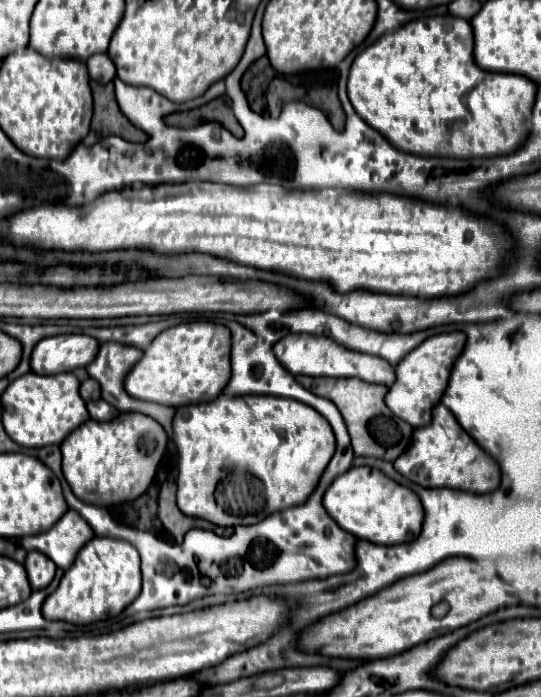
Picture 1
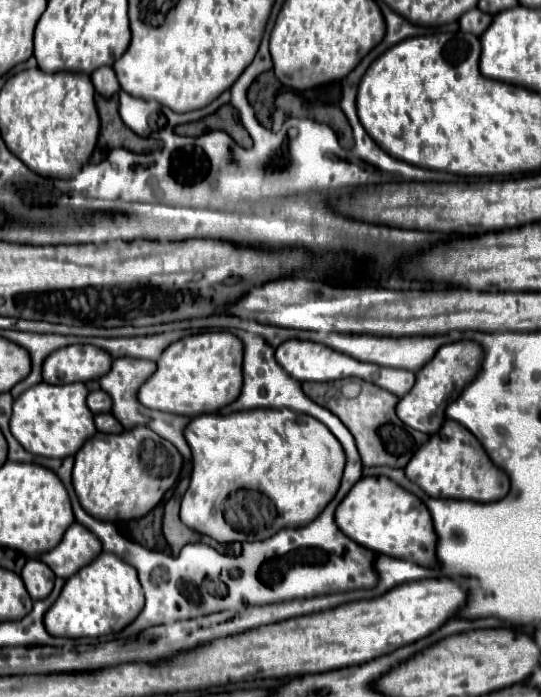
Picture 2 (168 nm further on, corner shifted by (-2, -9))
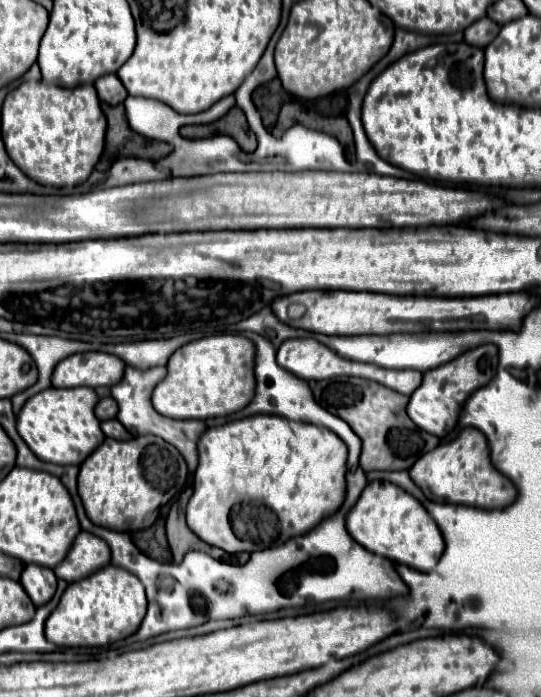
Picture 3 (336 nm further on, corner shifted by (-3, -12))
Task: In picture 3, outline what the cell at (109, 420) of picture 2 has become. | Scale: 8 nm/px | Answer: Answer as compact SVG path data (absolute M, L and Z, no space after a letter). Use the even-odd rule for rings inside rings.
M105 420L101 422L101 430L105 432L105 436L115 438L115 440L129 440L131 434L125 430L125 426L119 420Z

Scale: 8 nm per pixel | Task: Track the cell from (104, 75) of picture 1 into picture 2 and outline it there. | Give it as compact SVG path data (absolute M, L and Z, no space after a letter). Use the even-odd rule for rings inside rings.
M100 67L90 77L92 77L92 83L94 83L96 91L104 97L112 97L114 93L120 91L120 83L118 83L112 67Z

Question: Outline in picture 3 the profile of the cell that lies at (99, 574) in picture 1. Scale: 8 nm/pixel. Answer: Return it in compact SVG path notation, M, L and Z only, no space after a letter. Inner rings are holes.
M109 564L93 576L73 582L63 592L57 608L47 618L45 636L57 646L107 646L137 632L147 612L145 588L131 572Z

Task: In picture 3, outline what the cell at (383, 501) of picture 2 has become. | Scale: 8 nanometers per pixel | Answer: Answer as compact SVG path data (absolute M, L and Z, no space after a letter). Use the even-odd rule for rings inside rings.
M377 480L367 484L363 496L347 516L347 530L359 544L363 544L363 548L419 572L433 570L445 548L439 526L423 504L391 482Z

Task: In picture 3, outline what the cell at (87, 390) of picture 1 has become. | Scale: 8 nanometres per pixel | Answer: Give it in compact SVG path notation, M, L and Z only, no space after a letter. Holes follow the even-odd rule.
M103 398L95 406L95 414L97 414L99 420L111 420L111 418L117 416L117 412L119 412L119 406L115 404L113 398Z

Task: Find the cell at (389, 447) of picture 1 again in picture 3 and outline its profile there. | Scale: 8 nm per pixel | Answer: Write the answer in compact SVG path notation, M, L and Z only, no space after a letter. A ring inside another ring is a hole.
M339 376L331 380L309 380L311 390L315 394L315 400L329 412L337 414L343 418L353 432L361 438L363 450L359 464L365 472L371 470L409 470L423 454L431 452L437 444L439 438L421 432L411 418L407 418L407 402L409 396L399 394L383 384L357 378L357 376ZM341 402L355 402L355 404L341 404ZM409 430L409 432L407 432Z

